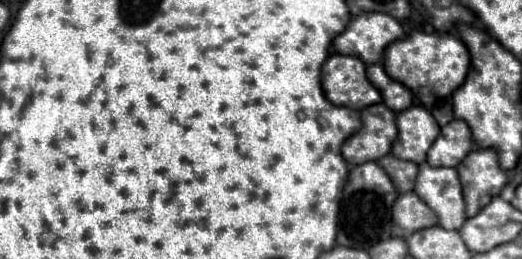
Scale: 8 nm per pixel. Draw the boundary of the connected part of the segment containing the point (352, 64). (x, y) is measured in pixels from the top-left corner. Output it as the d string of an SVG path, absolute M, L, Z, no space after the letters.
M329 56L323 64L323 91L327 100L353 110L381 102L381 94L371 86L365 70L367 66L355 56Z

